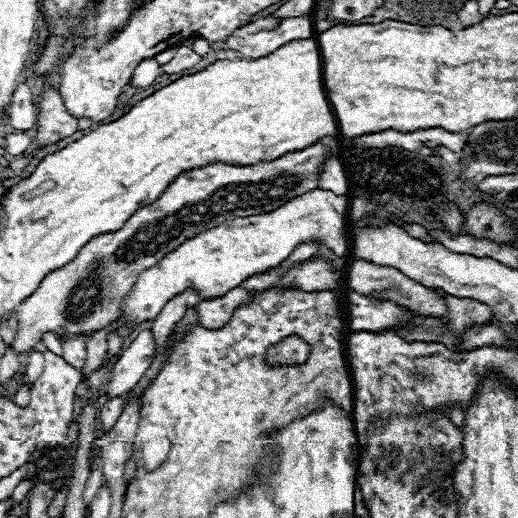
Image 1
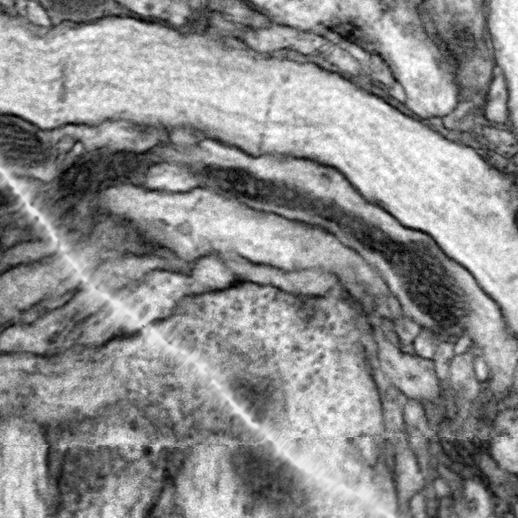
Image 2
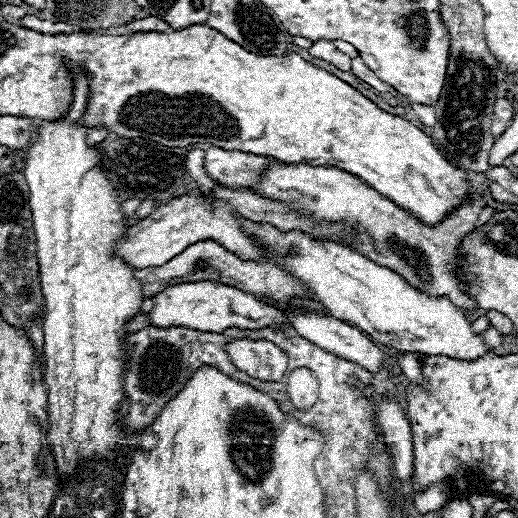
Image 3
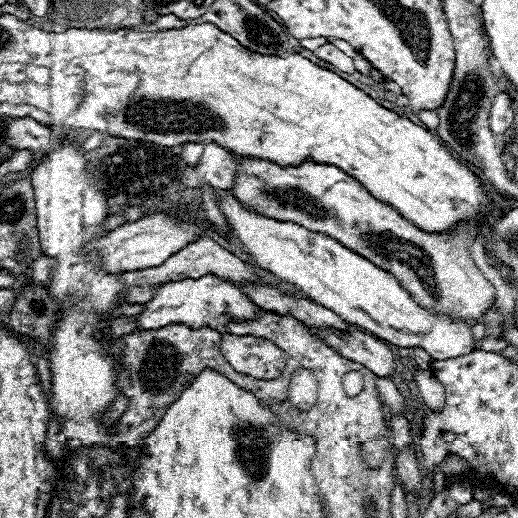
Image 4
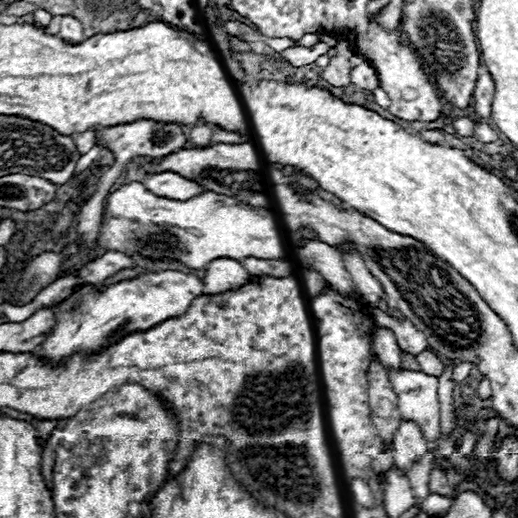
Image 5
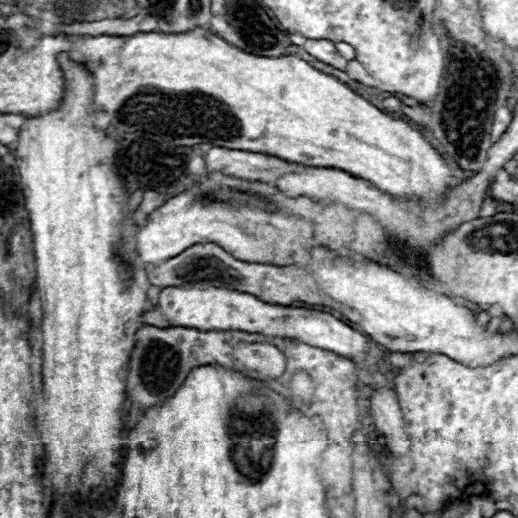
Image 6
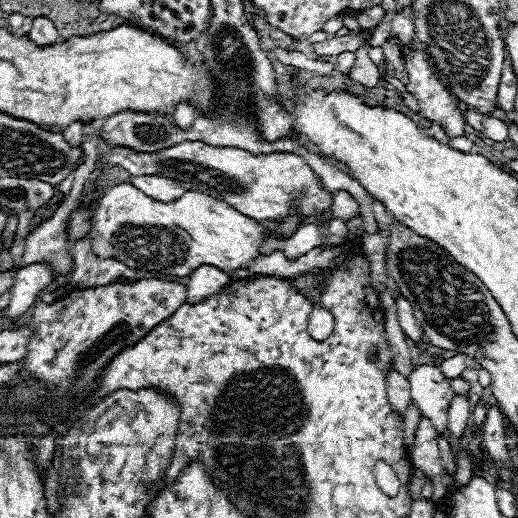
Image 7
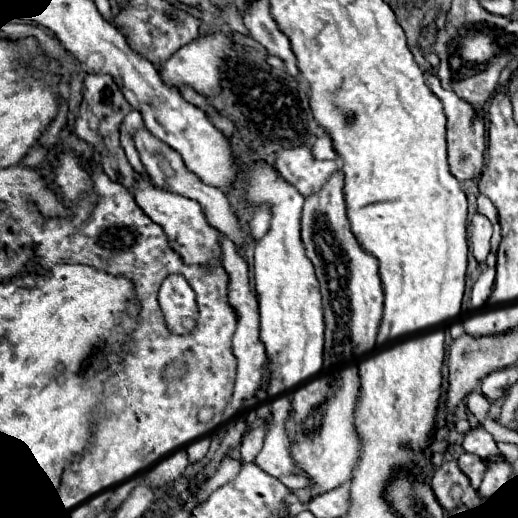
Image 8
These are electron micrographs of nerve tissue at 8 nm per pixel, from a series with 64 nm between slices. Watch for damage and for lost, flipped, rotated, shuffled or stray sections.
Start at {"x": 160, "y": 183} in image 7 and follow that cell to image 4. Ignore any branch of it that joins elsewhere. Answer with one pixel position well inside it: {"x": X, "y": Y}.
{"x": 217, "y": 168}

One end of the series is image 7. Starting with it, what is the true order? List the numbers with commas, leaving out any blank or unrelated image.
7, 5, 2, 1, 8, 4, 3, 6

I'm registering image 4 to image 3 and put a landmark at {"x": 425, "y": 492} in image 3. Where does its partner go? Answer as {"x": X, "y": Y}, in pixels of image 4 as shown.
{"x": 425, "y": 492}

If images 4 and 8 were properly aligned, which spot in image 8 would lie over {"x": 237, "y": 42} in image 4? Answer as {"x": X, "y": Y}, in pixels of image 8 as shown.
{"x": 443, "y": 132}

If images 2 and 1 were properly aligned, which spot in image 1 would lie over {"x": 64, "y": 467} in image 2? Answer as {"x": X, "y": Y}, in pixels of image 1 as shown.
{"x": 446, "y": 464}

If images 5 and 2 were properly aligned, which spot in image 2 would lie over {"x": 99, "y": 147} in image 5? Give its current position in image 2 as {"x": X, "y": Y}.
{"x": 83, "y": 142}

